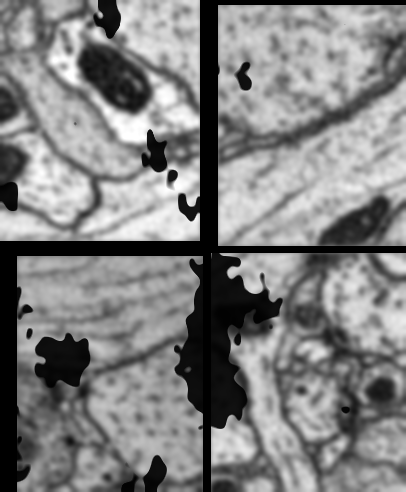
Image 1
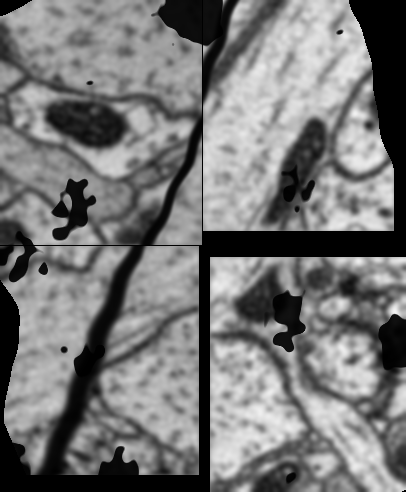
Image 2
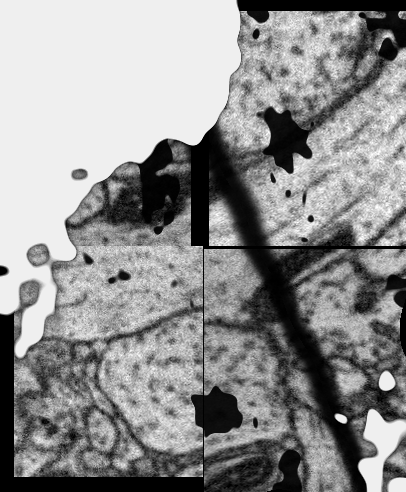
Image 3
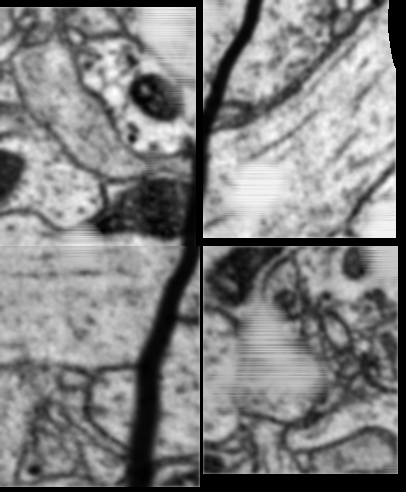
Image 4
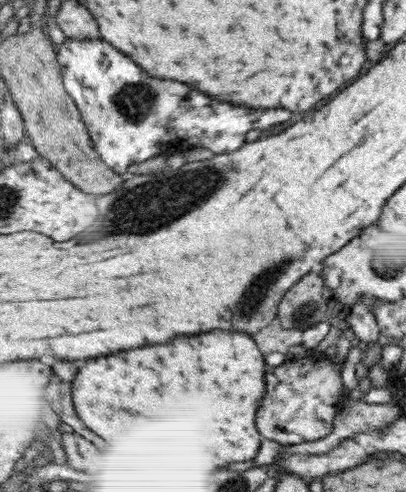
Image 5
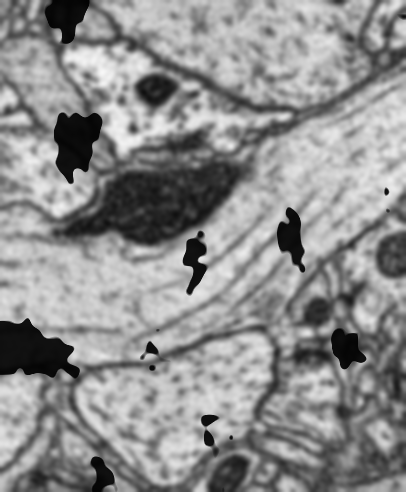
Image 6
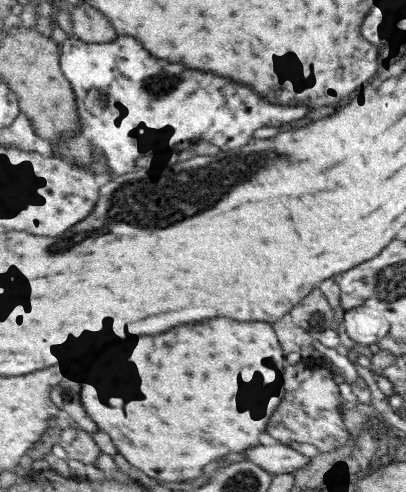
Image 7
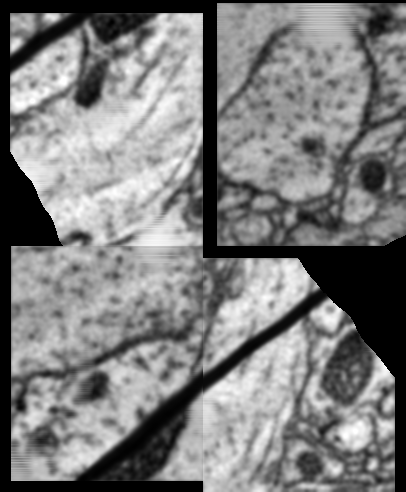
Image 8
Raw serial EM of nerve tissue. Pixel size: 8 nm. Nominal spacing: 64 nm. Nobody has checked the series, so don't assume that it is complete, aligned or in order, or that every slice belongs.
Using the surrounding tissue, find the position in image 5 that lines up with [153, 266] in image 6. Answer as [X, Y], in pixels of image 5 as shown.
[157, 250]

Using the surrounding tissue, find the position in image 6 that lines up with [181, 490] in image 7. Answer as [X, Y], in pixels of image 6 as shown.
[182, 491]

